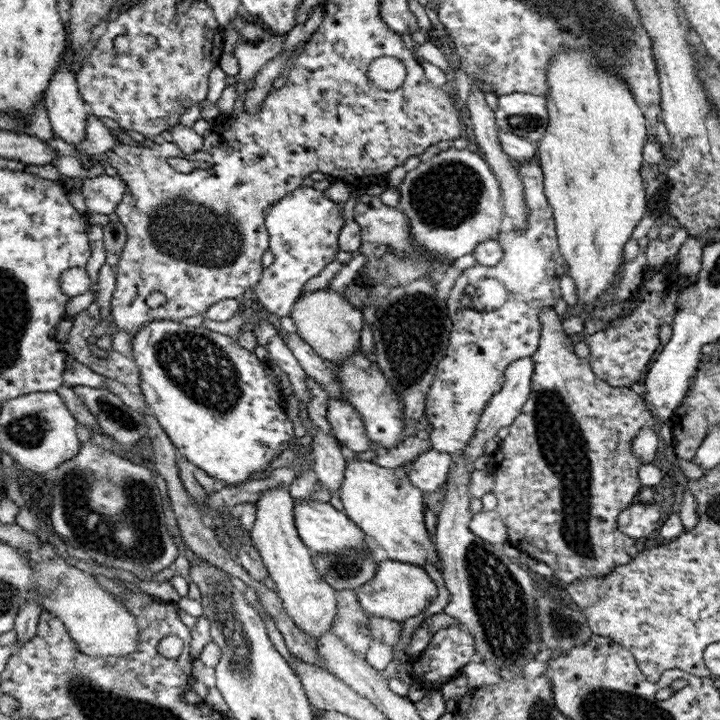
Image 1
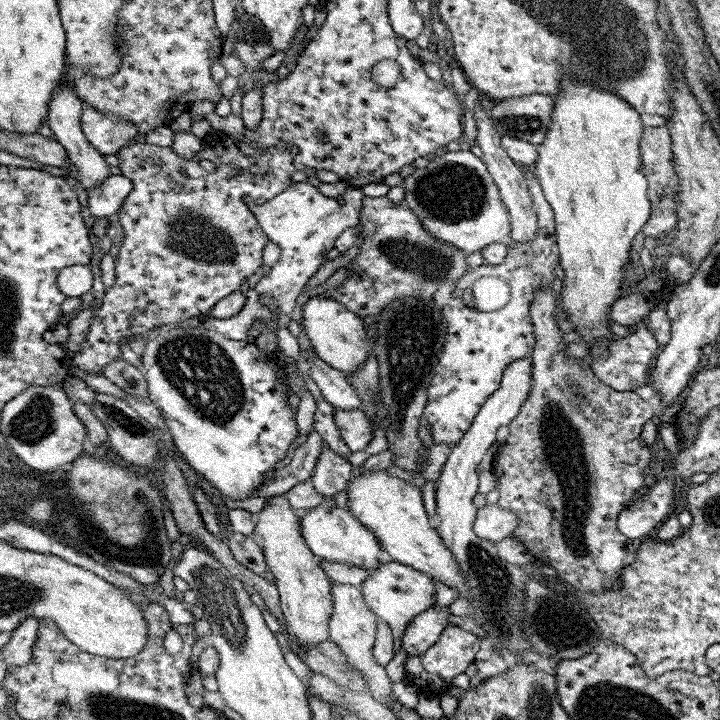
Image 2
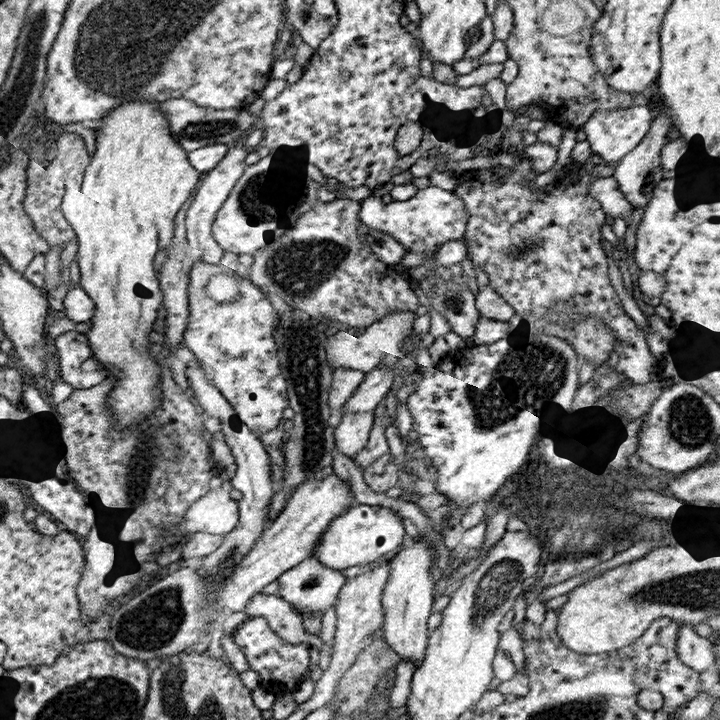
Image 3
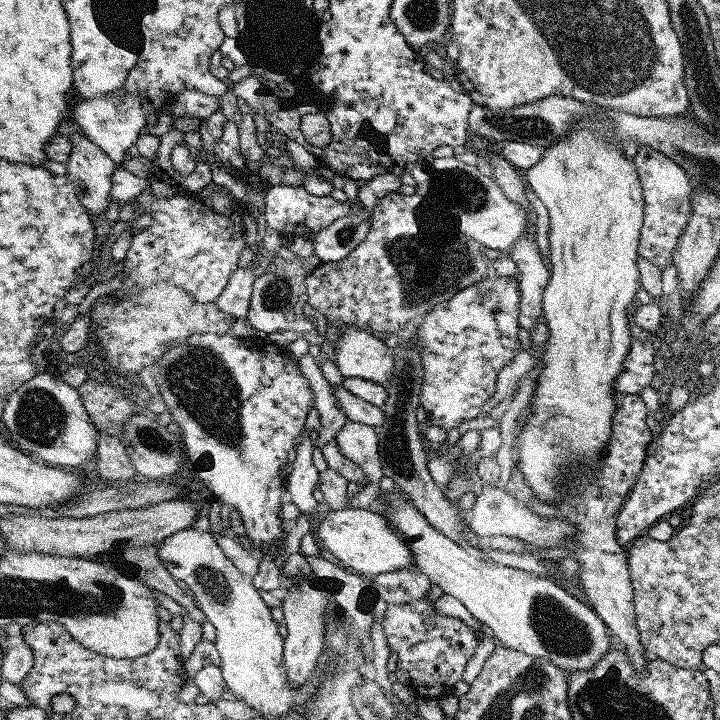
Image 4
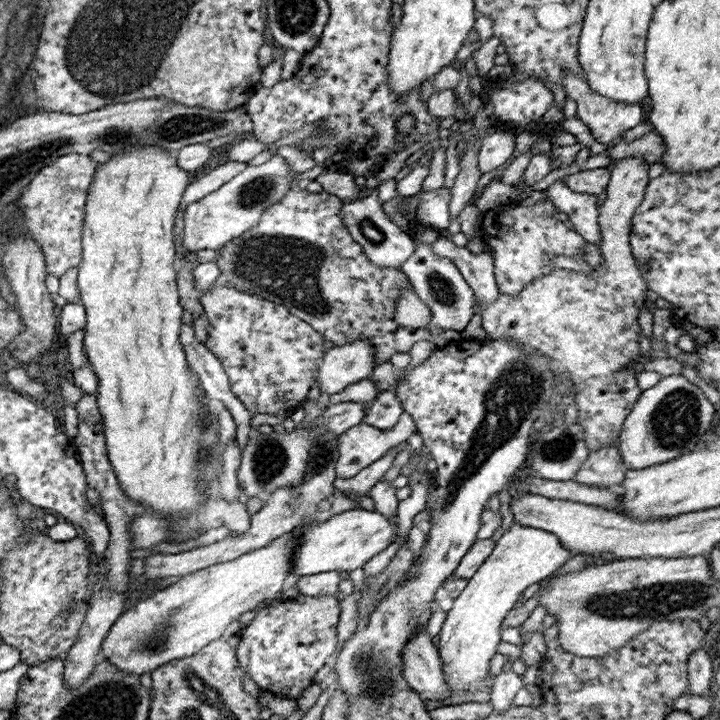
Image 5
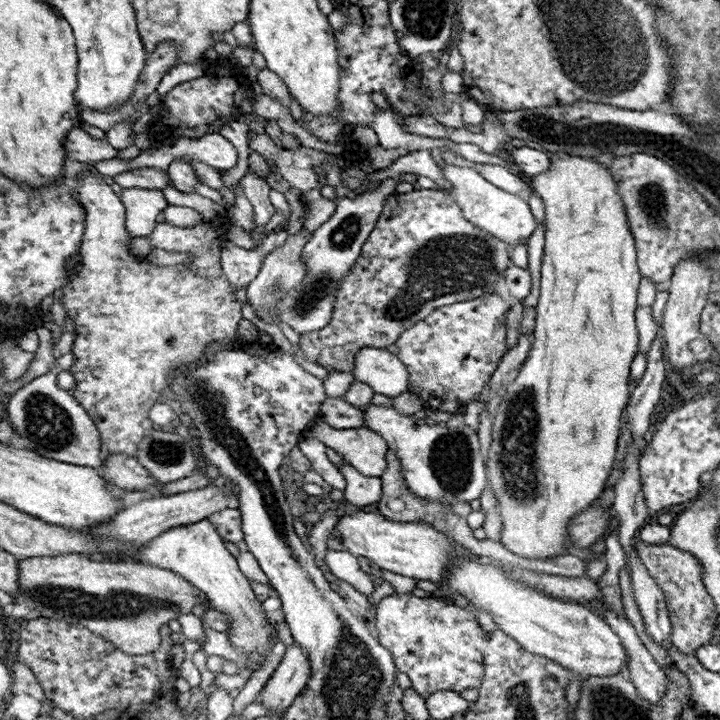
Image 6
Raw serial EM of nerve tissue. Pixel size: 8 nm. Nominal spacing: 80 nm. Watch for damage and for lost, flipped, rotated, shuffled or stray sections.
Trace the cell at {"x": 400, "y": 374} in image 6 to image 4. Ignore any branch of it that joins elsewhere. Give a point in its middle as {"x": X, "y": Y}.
{"x": 361, "y": 355}

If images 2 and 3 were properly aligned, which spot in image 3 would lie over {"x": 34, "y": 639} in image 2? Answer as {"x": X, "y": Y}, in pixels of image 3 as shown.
{"x": 677, "y": 634}

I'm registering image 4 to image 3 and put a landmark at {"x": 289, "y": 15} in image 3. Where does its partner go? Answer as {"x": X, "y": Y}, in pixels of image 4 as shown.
{"x": 438, "y": 10}

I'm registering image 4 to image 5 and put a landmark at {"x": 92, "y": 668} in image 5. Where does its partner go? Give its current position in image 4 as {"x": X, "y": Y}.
{"x": 627, "y": 668}

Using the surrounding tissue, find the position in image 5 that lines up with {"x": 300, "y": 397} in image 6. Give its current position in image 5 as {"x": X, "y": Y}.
{"x": 419, "y": 397}

